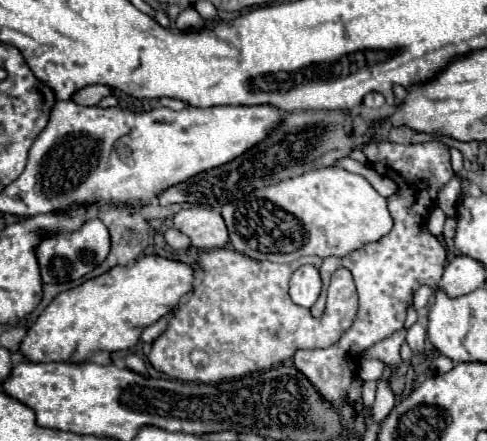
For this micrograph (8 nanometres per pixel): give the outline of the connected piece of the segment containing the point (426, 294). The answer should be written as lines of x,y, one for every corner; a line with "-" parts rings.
421,286
421,290
417,290
417,294
413,296
415,310
421,310
423,306
427,306
427,302
429,302
431,296
433,296
433,290
429,286

